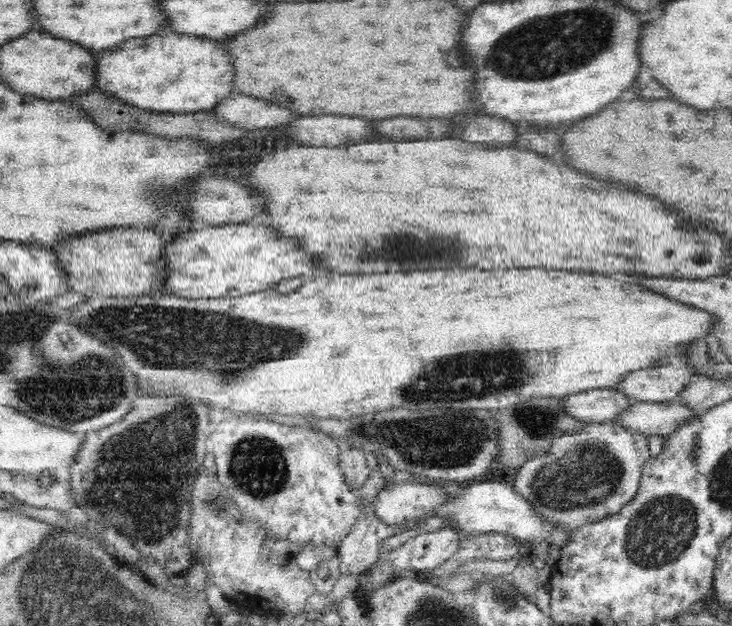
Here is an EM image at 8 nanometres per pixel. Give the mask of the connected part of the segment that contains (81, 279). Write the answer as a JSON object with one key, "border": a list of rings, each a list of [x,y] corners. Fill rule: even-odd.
{"border":[[[114,228],[90,232],[79,239],[66,240],[54,248],[68,270],[68,286],[84,296],[126,297],[173,296],[168,291],[168,261],[165,242],[158,233],[143,228]]]}

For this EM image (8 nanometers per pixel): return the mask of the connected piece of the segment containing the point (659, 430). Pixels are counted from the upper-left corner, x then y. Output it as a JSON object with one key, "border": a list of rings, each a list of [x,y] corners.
{"border":[[[674,400],[668,403],[636,402],[616,422],[652,438],[668,436],[688,422],[694,422],[704,410],[692,409],[688,403]]]}

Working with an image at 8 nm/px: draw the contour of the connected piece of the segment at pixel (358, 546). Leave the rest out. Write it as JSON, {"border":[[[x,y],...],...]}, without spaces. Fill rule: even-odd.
{"border":[[[372,471],[367,479],[367,483],[358,492],[360,512],[354,524],[350,527],[348,534],[342,540],[339,548],[340,576],[350,576],[351,574],[365,574],[372,569],[379,561],[379,554],[382,542],[389,536],[400,534],[405,531],[404,525],[388,524],[376,513],[378,504],[378,494],[385,488],[386,481],[380,475],[380,471]]]}

